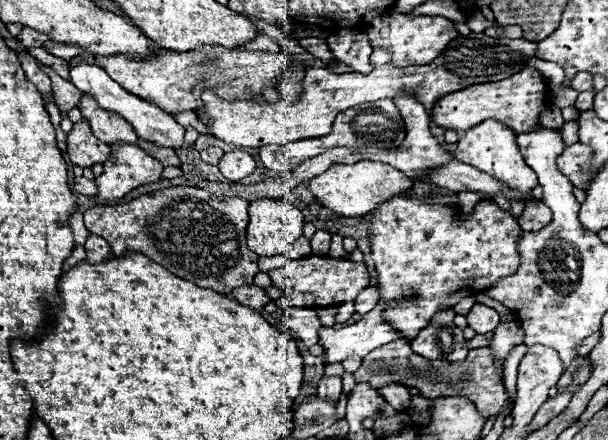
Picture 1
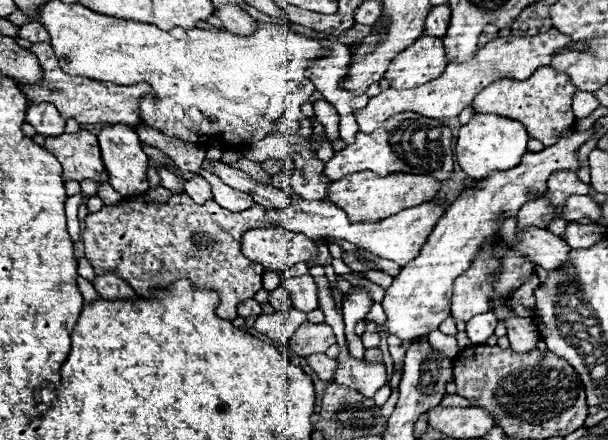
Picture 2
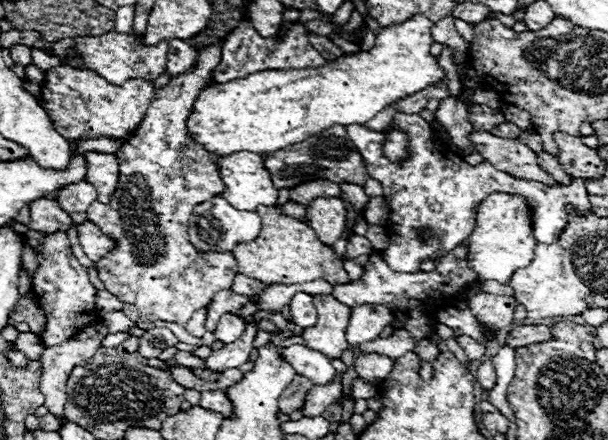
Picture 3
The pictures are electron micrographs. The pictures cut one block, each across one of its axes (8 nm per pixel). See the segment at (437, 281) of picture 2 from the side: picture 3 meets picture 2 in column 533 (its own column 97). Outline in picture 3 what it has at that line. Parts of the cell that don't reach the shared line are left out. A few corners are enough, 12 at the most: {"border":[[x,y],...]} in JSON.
{"border":[[86,152],[86,182],[108,204],[118,184],[116,154]]}

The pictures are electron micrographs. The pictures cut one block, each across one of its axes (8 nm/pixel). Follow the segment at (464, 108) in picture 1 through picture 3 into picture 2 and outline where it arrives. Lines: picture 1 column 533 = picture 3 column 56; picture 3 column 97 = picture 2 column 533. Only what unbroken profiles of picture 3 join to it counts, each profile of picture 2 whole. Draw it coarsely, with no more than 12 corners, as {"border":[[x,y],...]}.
{"border":[[544,66],[474,96],[476,114],[518,120],[544,146],[576,122],[568,76]]}

